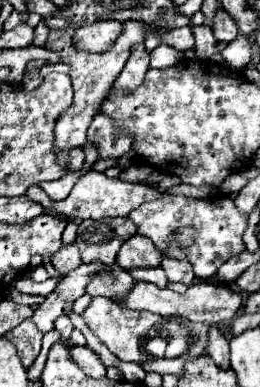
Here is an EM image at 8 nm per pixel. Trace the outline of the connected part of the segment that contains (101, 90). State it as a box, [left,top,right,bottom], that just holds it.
[44,22,154,166]

